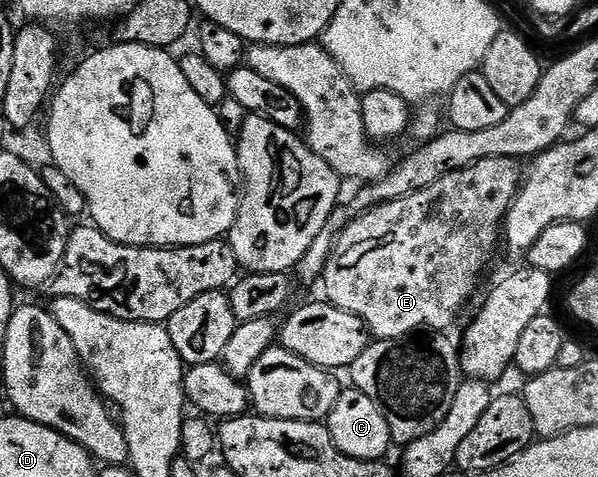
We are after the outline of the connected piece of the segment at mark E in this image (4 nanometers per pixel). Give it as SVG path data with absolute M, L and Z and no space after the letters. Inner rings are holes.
M490 155L487 159L479 159L473 165L465 169L457 169L453 173L445 173L433 185L413 193L409 197L401 197L397 201L382 203L380 207L374 207L371 211L366 211L363 215L358 215L351 224L344 229L339 238L335 240L335 248L331 251L329 261L323 270L321 286L327 290L326 302L332 303L337 309L345 309L357 317L363 319L363 323L368 332L375 339L405 339L424 329L433 331L443 331L458 317L463 311L463 306L475 295L475 290L479 287L479 282L483 279L483 274L487 271L487 266L495 259L499 247L501 251L501 240L505 235L505 224L507 214L513 205L513 201L519 196L520 186L525 178L524 172L519 171L520 160L510 159L504 155Z

